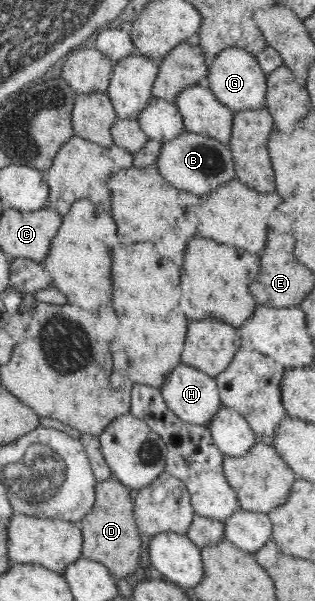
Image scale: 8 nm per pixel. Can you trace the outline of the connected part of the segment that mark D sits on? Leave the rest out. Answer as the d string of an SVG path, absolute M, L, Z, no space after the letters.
M100 479L95 484L95 502L91 510L79 520L83 537L82 556L105 565L115 580L137 572L143 552L132 508L132 495L133 491L119 480Z

